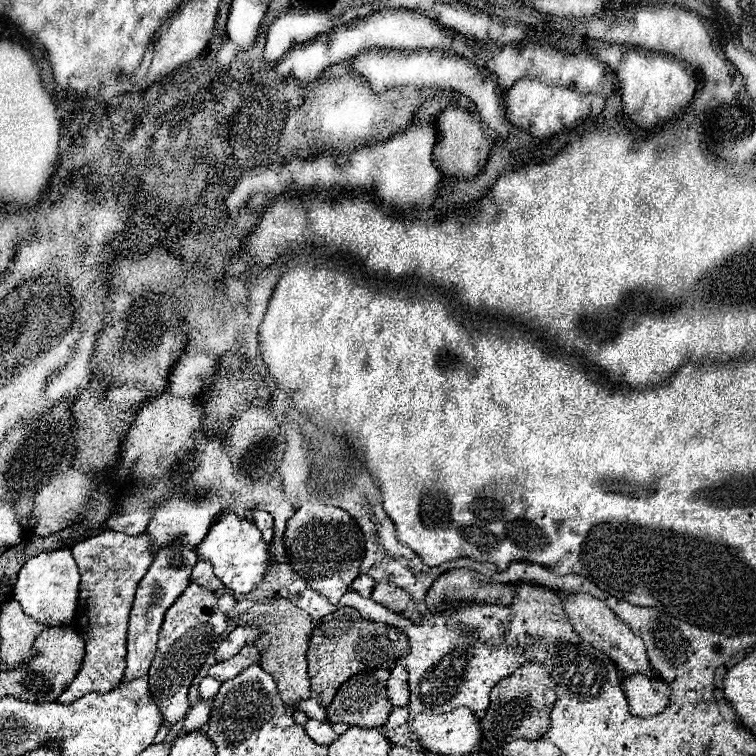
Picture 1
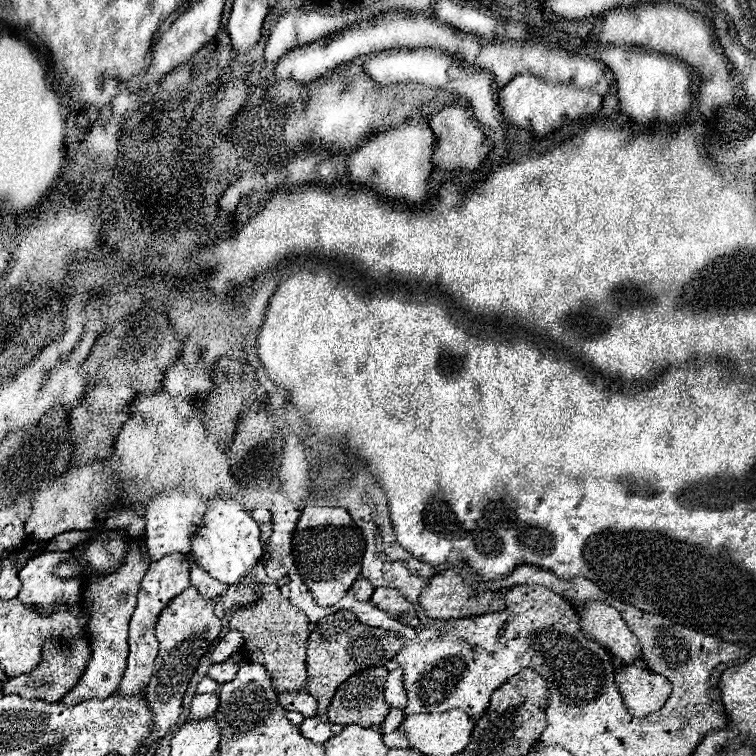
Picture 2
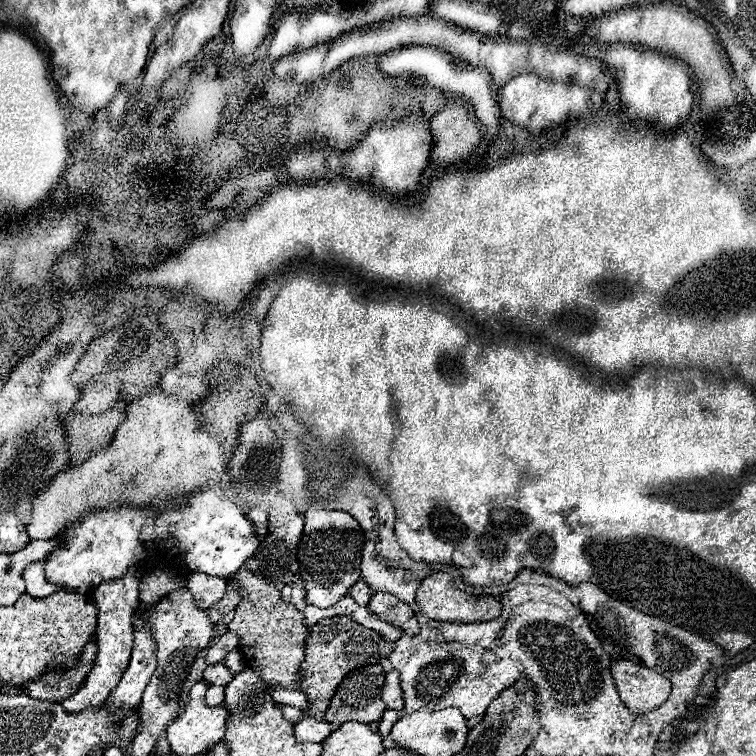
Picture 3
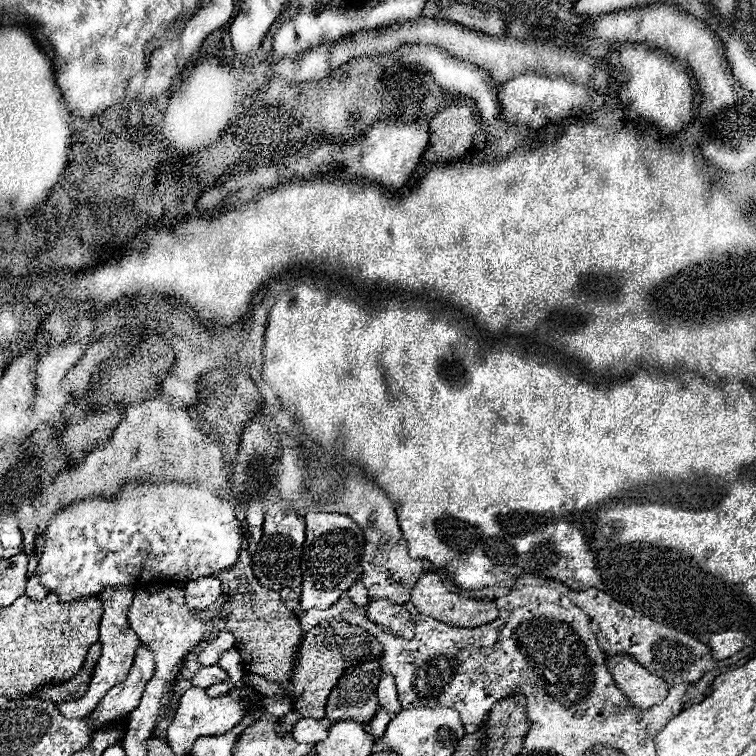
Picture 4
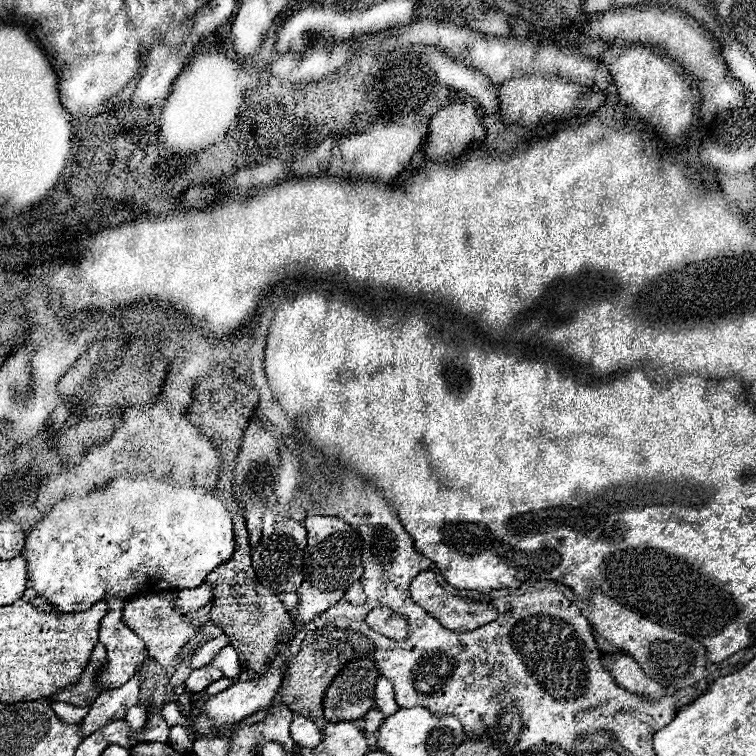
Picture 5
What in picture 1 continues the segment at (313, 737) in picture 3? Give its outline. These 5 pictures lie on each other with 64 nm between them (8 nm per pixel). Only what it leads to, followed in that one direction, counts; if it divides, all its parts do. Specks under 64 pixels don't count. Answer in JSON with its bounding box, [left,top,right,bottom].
[304,718,340,746]

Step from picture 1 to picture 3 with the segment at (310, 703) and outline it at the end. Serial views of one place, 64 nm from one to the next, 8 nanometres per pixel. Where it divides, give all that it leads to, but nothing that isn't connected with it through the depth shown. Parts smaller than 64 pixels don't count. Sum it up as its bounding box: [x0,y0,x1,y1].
[270,688,310,714]

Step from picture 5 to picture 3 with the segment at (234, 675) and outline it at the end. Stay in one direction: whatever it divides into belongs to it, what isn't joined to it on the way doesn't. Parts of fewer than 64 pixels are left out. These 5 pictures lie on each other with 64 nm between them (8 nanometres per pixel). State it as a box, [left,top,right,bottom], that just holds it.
[224,650,246,672]

